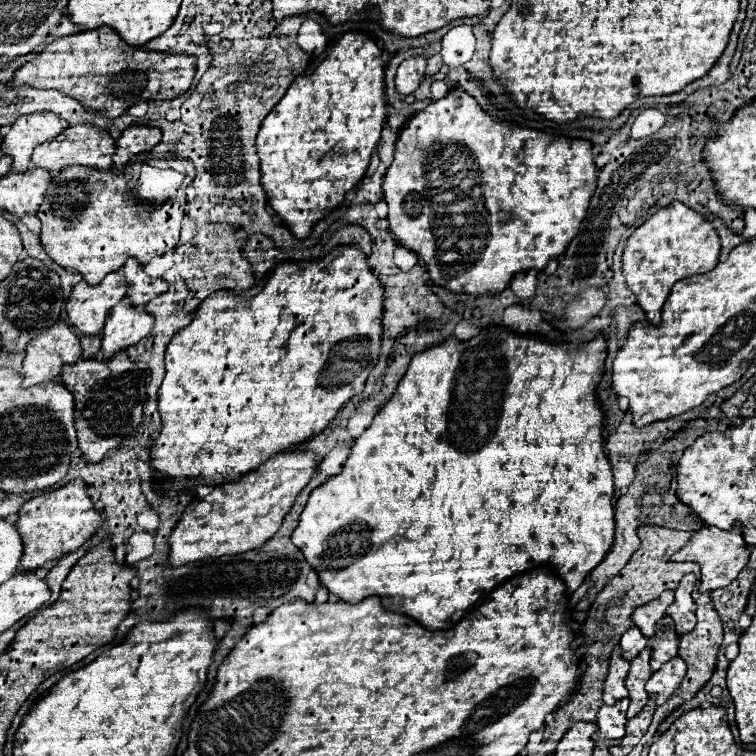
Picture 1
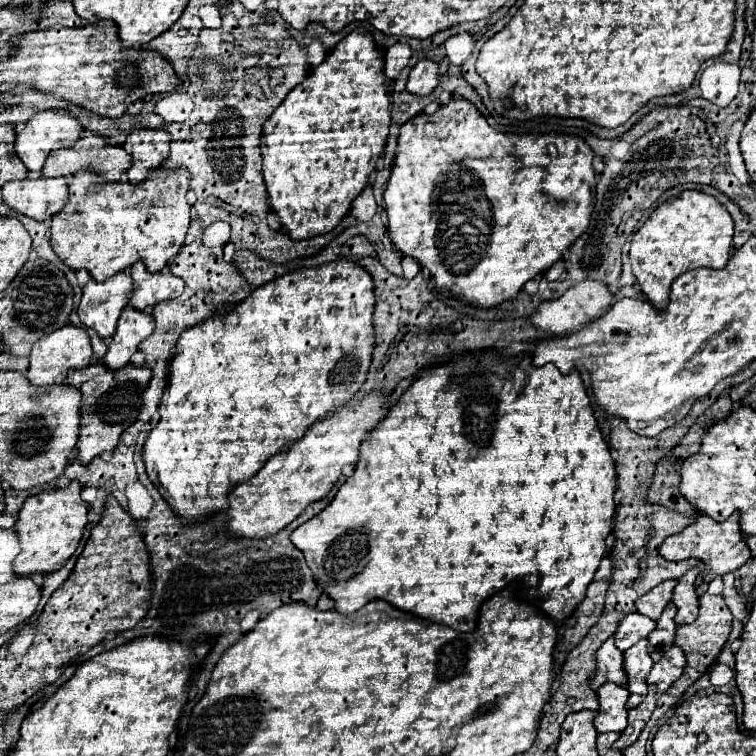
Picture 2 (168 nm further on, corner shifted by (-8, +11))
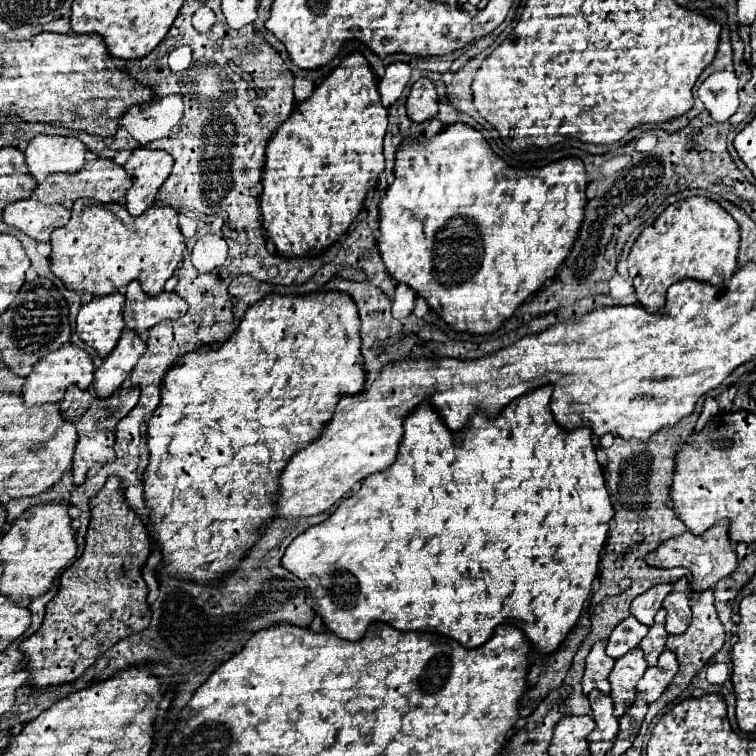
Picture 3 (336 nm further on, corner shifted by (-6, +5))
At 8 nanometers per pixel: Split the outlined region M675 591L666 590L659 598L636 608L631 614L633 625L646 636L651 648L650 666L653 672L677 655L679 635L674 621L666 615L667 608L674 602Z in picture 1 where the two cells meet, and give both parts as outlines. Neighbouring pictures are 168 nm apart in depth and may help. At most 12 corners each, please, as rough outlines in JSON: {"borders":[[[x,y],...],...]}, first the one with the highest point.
{"borders":[[[675,591],[633,610],[636,625],[649,640],[656,623],[674,602]],[[662,616],[649,641],[653,672],[677,655],[679,635]]]}

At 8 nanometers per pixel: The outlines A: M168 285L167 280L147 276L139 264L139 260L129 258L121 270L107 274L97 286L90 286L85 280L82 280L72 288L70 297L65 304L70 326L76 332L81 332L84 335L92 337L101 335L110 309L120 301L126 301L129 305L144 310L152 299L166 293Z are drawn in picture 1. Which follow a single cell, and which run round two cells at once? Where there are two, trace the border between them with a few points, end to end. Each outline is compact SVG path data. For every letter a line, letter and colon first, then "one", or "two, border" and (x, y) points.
A: two, border (122, 269), (126, 286), (126, 300)

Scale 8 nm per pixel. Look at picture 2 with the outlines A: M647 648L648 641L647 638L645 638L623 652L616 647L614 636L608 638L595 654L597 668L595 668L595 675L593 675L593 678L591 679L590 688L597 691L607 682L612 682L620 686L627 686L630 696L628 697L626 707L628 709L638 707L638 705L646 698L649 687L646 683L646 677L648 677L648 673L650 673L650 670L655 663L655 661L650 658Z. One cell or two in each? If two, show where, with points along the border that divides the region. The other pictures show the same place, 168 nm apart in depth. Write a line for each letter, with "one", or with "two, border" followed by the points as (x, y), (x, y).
A: two, border (623, 652), (623, 669), (627, 685)

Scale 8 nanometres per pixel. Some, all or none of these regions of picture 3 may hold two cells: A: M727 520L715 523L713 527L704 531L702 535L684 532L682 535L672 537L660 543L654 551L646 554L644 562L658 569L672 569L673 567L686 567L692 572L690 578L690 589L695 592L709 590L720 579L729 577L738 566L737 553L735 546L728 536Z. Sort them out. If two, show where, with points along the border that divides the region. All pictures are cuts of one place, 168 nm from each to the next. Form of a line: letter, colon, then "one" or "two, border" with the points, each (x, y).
A: one

